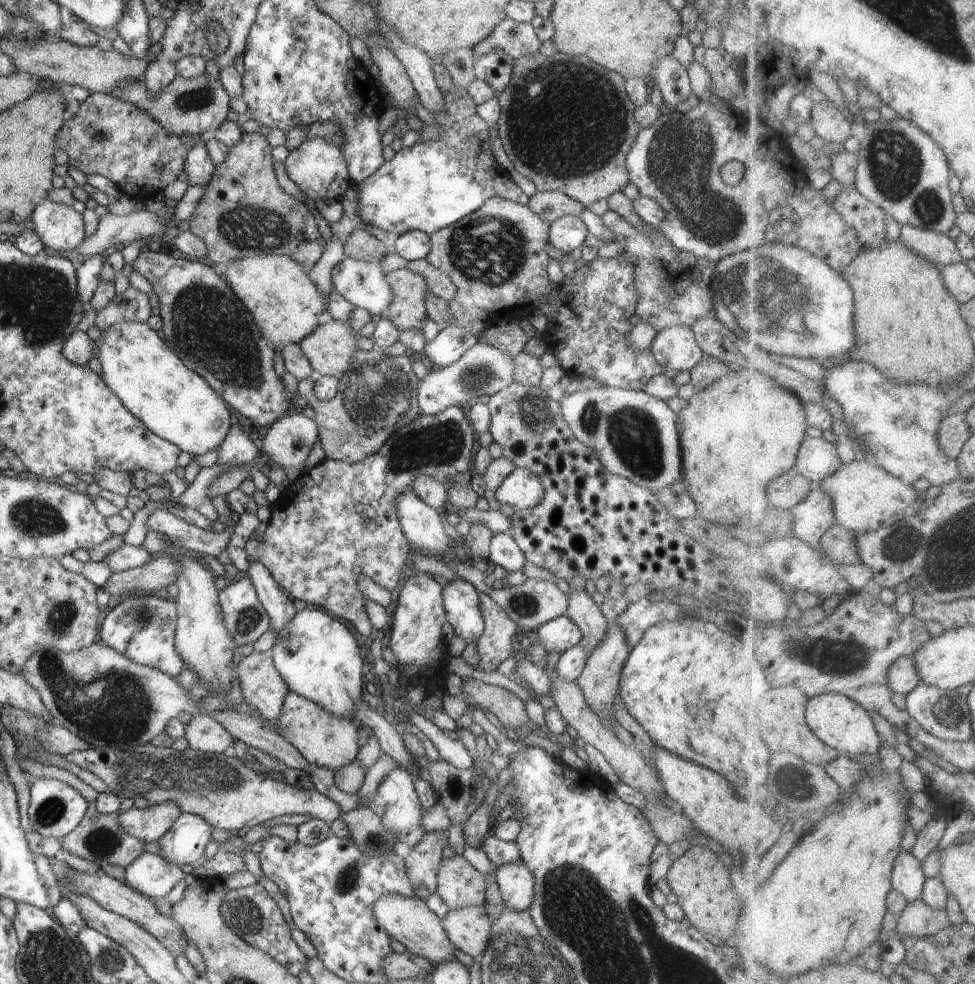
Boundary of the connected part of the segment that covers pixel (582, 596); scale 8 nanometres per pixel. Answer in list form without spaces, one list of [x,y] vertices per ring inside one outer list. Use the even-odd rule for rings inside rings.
[[[565,587],[565,591],[568,597],[567,616],[580,628],[582,640],[579,644],[590,656],[594,648],[600,646],[598,642],[604,640],[608,620],[603,615],[603,608],[592,600],[592,596],[586,590]]]

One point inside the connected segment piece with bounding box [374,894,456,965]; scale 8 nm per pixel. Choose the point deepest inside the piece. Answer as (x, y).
(409, 921)

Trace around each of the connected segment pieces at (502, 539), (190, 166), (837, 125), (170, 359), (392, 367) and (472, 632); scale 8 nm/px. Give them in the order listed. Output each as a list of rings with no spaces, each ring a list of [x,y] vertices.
[[[494,533],[488,552],[488,560],[502,566],[509,573],[522,571],[526,556],[509,533]]]
[[[196,135],[196,144],[192,144],[192,150],[188,152],[184,164],[184,174],[186,174],[186,180],[188,185],[207,186],[212,180],[212,174],[215,170],[215,165],[210,156],[208,156],[208,150],[206,150],[206,144],[208,139],[198,138]]]
[[[832,100],[816,103],[813,112],[813,127],[826,144],[843,144],[852,136],[854,125]]]
[[[120,320],[100,333],[95,349],[95,357],[102,367],[100,376],[104,384],[118,396],[124,408],[136,416],[149,432],[174,444],[180,451],[188,452],[192,458],[220,447],[232,426],[230,408],[227,409],[224,400],[196,372],[186,368],[166,345],[160,332],[152,330],[147,322]]]
[[[375,348],[367,352],[356,350],[350,368],[338,379],[338,389],[332,400],[318,400],[312,378],[304,378],[298,382],[297,396],[315,412],[319,444],[327,459],[342,460],[350,464],[360,462],[378,452],[398,428],[410,424],[421,415],[416,398],[419,379],[412,372],[411,389],[410,376],[398,366],[396,358],[392,357]]]
[[[452,580],[442,592],[445,619],[454,627],[455,635],[467,644],[476,642],[484,632],[484,618],[479,607],[479,593],[470,582]]]

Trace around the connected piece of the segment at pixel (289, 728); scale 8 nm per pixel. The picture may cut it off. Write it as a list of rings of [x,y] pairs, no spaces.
[[[289,692],[284,700],[278,724],[282,728],[282,737],[288,740],[303,757],[306,764],[316,764],[332,772],[344,768],[356,759],[360,750],[360,736],[358,736],[359,725],[354,720],[336,718],[322,710],[312,700]]]

